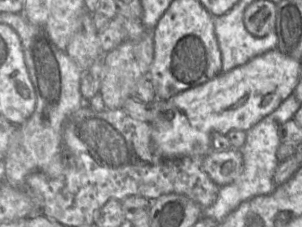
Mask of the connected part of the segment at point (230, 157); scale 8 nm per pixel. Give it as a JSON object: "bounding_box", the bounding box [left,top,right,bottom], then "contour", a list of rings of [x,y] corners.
{"bounding_box":[203,149,243,187],"contour":[[[239,149],[211,150],[203,160],[203,169],[219,187],[233,183],[243,171],[243,156]]]}

